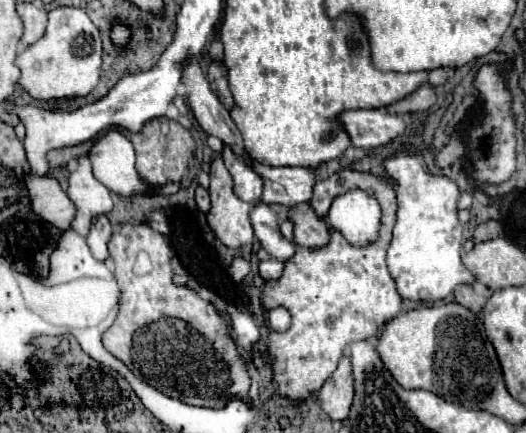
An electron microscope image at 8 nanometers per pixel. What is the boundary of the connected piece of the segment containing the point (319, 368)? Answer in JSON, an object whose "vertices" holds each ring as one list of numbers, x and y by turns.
{"vertices":[[337,171,325,181,313,187,313,199,309,201,317,217,327,217,329,207,337,195,345,191,369,191,377,203,381,203,381,231,369,245,351,245,339,231,329,229,329,243,317,249,297,247,293,259,285,261,285,271,279,279,265,281,261,305,265,311,285,307,291,313,291,327,285,333,277,333,265,321,265,337,259,339,255,351,271,357,273,383,281,397,299,403,309,399,325,379,337,369,345,349,355,341,365,341,377,335,377,329,393,319,401,309,401,297,395,289,385,263,385,255,391,243,391,229,395,223,395,191,391,183,359,171]]}

